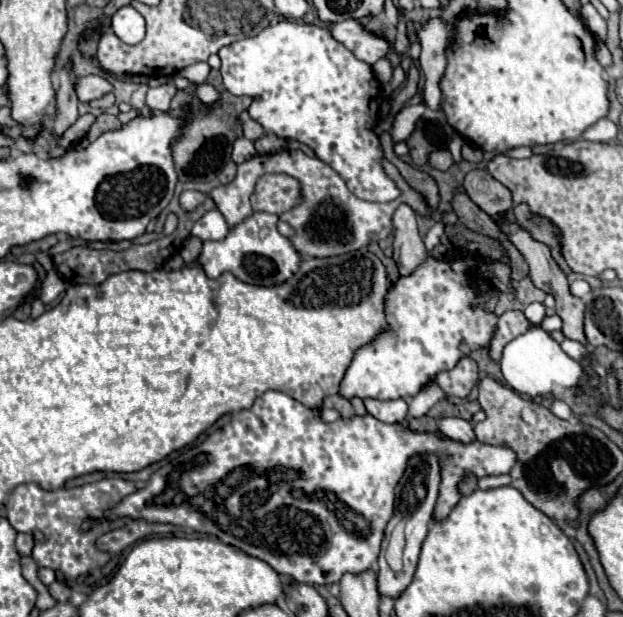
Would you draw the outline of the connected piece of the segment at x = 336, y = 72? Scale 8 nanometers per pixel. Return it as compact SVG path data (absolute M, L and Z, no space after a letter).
M278 22L262 30L254 38L244 38L230 46L224 46L220 52L220 74L222 88L234 96L250 96L254 102L250 104L250 116L264 126L266 132L276 134L284 140L296 140L314 150L314 154L332 166L348 184L348 188L364 200L370 202L390 202L400 196L400 188L386 174L382 166L382 148L378 136L374 134L376 116L378 116L378 98L380 98L380 82L376 80L374 90L374 72L372 66L360 62L346 46L340 46L328 34L328 28L304 22Z

